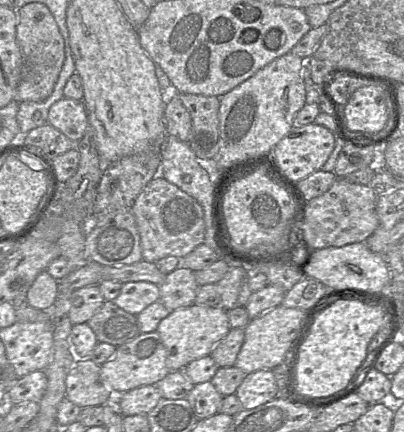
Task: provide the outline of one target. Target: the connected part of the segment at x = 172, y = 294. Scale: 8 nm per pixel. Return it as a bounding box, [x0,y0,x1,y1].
[159,266,198,311]

